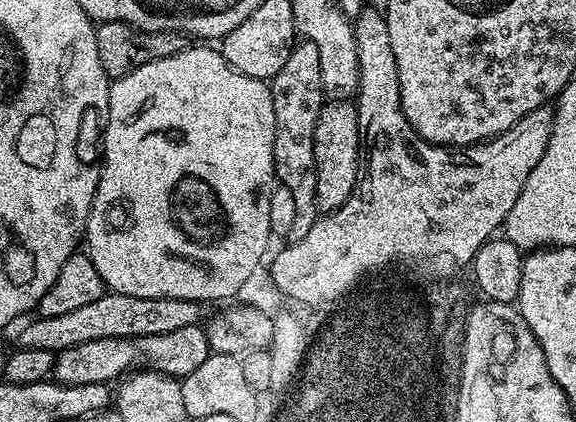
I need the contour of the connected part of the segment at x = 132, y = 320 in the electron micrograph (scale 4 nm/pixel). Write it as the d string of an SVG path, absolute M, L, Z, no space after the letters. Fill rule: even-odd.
M108 291L94 303L75 308L66 315L36 317L19 334L20 347L43 348L54 354L87 340L162 335L176 329L198 326L207 316L200 302L175 300L171 297L135 297Z

